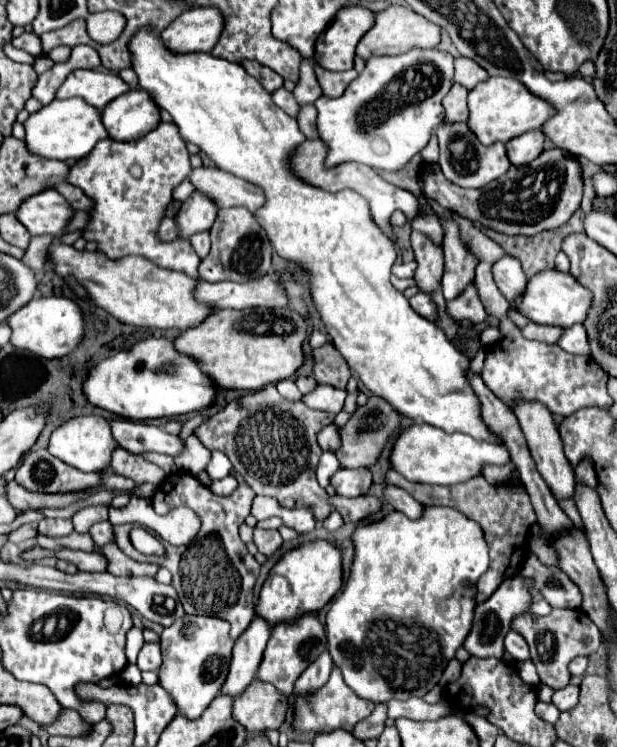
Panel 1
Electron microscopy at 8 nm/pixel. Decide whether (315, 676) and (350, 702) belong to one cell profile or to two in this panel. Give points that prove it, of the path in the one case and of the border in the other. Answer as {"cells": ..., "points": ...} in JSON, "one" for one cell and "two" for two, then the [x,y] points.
{"cells":"two","points":[[292,697],[312,694],[321,686],[324,686],[331,675],[334,665]]}

